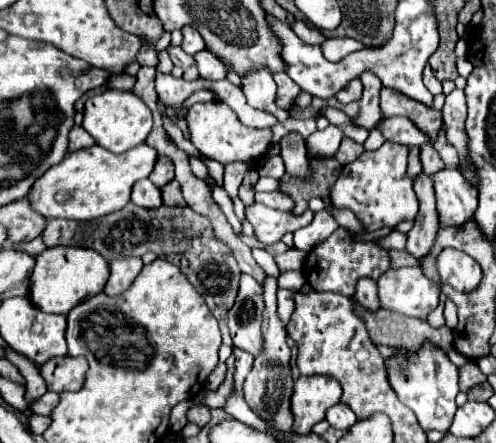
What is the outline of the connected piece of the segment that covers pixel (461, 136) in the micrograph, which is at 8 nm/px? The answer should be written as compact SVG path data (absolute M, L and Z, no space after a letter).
M454 89L450 95L446 95L446 103L442 109L442 121L446 125L448 141L458 149L458 155L466 155L466 133L464 133L464 121L466 121L466 99L464 91Z

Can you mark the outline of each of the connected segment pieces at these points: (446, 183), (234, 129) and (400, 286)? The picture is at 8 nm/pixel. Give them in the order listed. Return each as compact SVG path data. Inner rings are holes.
M446 169L434 177L436 209L442 227L460 227L474 219L478 207L478 189L470 185L458 169Z
M222 101L212 103L194 103L188 109L186 123L190 129L190 141L192 145L206 157L216 159L222 165L228 165L232 161L258 161L266 155L270 143L272 143L272 131L266 129L254 129L240 123L238 115Z
M420 267L390 269L378 279L378 295L384 309L426 319L438 307L440 287Z

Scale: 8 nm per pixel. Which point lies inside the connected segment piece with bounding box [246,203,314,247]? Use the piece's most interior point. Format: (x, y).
(270, 226)

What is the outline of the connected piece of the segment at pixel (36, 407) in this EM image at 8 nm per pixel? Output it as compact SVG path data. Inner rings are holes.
M46 391L40 399L32 401L30 409L32 409L32 413L36 413L36 415L50 415L56 405L58 405L58 395L52 393L52 391Z

